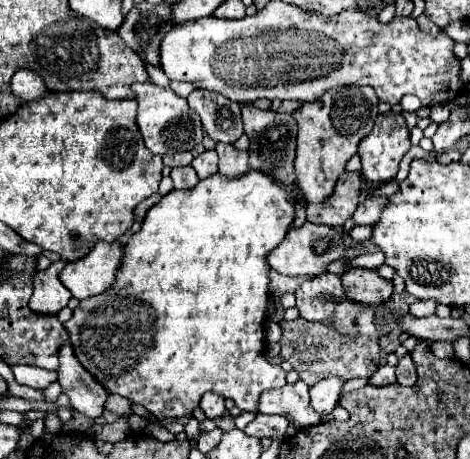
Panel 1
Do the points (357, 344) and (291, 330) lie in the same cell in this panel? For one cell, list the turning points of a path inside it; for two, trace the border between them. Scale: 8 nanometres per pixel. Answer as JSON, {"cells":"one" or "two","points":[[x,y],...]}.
{"cells":"one","points":[[324,337]]}

